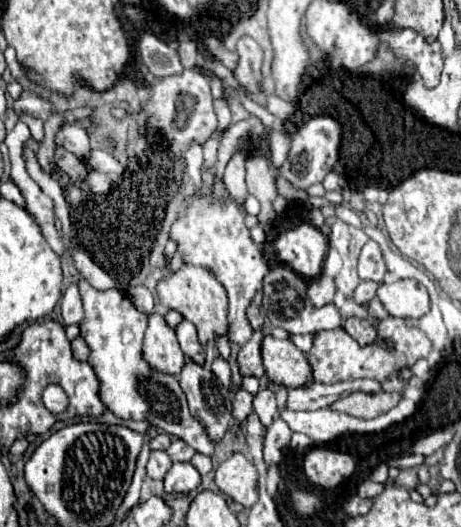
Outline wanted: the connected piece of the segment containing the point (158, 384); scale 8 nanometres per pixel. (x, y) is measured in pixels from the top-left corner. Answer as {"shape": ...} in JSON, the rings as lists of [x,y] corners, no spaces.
{"shape":[[[85,279],[79,281],[83,293],[85,317],[79,323],[81,337],[89,345],[89,365],[93,367],[99,379],[99,397],[109,411],[121,419],[145,419],[161,433],[175,435],[191,445],[197,453],[211,457],[215,445],[207,437],[203,425],[191,417],[185,393],[179,387],[175,375],[159,373],[149,367],[143,359],[143,333],[147,329],[147,315],[141,313],[131,299],[119,289],[97,291]]]}

